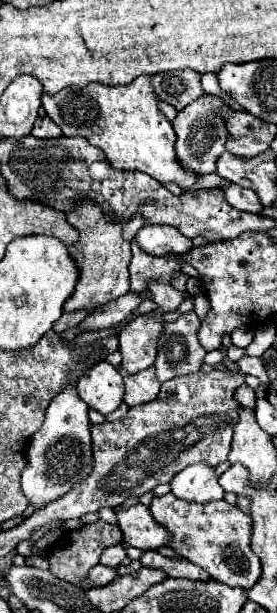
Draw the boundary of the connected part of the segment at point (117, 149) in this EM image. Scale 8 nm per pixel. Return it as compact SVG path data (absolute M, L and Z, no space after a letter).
M139 76L131 84L85 88L69 86L59 94L43 94L47 116L61 126L65 136L83 136L107 156L109 164L119 170L139 170L161 184L175 182L181 188L193 188L199 174L187 170L175 152L175 132L171 122L157 110L157 96L149 76Z

